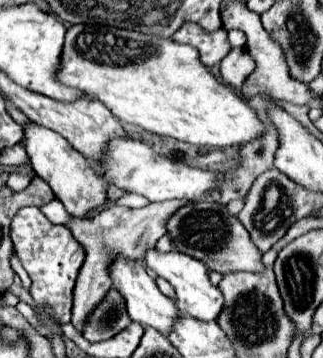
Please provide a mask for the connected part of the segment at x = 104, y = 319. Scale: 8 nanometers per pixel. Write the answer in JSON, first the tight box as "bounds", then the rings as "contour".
{"bounds":[85,289,131,341],"contour":[[[111,289],[109,297],[101,301],[101,305],[93,311],[93,315],[89,315],[89,323],[85,325],[85,337],[93,341],[103,341],[123,331],[129,323],[131,319],[125,311],[123,297],[115,289]]]}

